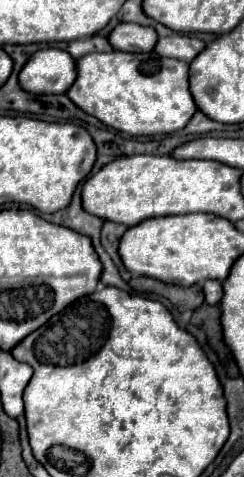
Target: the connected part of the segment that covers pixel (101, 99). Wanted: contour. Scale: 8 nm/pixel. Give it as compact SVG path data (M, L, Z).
M90 53L78 59L78 79L68 97L88 115L128 135L168 135L188 125L198 111L188 83L188 63L150 53Z

